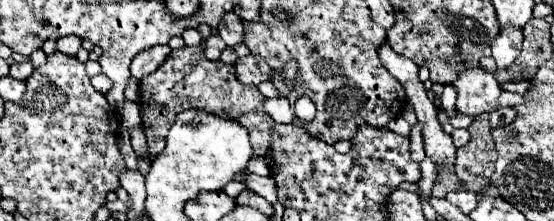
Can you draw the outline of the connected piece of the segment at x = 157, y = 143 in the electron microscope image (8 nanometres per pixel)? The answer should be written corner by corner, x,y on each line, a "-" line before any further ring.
204,43
194,47
182,47
174,49
170,57
144,81
140,81
140,109
142,109
142,127
148,139
148,149
156,157
166,147
166,133
170,125
174,123
174,115
188,107
208,109
208,111
220,111
224,115
232,115
248,127
252,135
254,151
270,163
270,127
272,119
262,107
264,95
250,85
244,85
236,79
234,67
226,65
222,61
210,61
204,55

